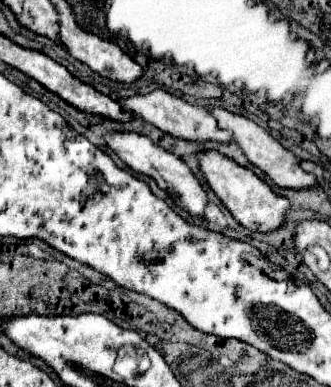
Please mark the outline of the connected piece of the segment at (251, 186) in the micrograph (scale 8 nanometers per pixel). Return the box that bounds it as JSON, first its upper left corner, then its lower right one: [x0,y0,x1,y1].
[198,151,292,233]

